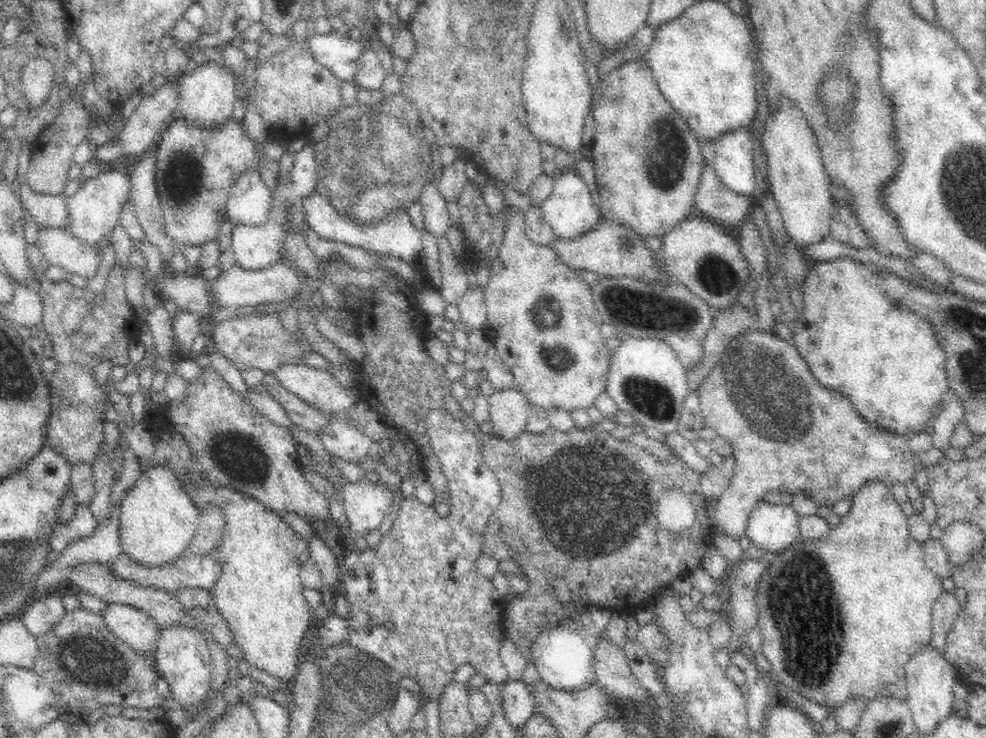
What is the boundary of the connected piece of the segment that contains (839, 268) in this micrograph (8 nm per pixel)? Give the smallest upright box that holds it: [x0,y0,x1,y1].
[788,258,948,437]

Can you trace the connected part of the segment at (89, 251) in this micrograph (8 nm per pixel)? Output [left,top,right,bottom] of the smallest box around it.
[35,227,98,278]

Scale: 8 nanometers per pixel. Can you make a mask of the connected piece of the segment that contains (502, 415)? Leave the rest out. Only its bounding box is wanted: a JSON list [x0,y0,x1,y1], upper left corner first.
[489,390,530,440]

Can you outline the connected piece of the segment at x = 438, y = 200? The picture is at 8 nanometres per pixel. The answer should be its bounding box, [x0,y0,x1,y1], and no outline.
[419,182,450,237]

